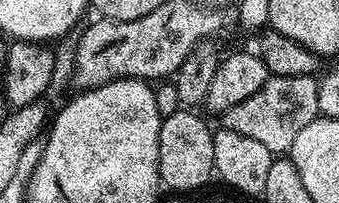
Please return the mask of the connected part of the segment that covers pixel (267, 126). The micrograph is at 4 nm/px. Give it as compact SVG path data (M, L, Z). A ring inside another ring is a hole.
M314 75L271 77L267 81L270 91L266 95L252 93L248 97L250 107L236 104L230 111L221 116L221 126L232 133L240 133L244 137L253 137L260 141L260 145L275 153L289 152L292 141L300 134L300 129L308 125L313 119L319 118L318 84Z

